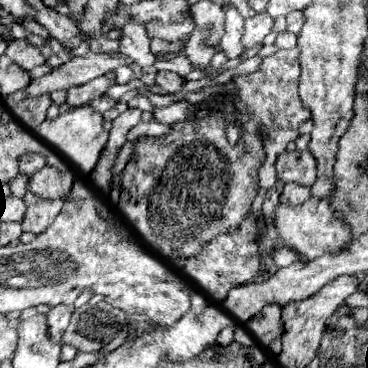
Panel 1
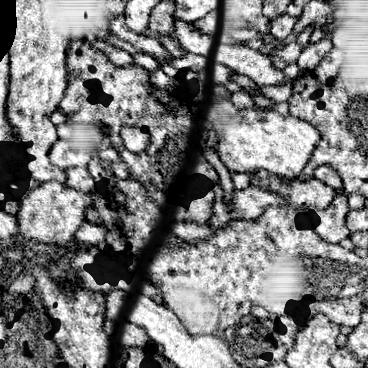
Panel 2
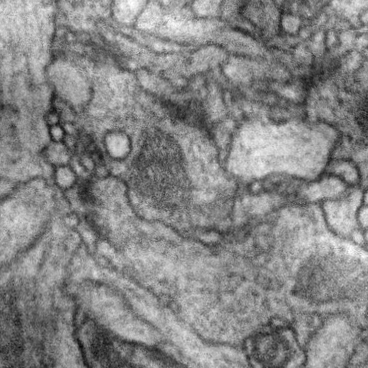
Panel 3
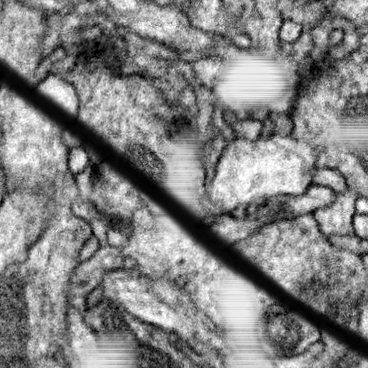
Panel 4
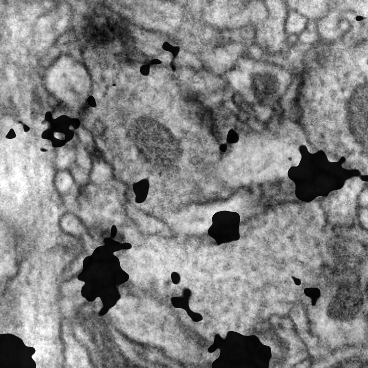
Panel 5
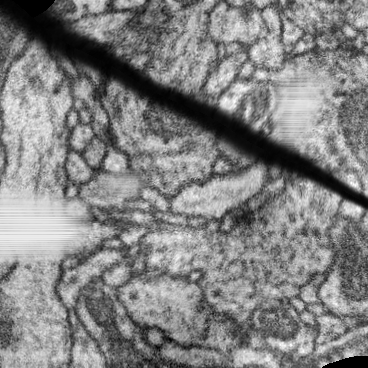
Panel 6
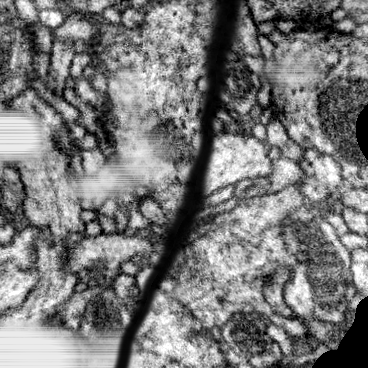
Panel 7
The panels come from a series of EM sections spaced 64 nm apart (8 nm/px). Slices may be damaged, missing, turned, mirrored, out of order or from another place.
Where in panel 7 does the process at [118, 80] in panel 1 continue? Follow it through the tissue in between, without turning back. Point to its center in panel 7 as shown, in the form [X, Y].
[233, 84]

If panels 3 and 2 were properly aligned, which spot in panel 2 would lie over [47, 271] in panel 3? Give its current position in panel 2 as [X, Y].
[73, 277]

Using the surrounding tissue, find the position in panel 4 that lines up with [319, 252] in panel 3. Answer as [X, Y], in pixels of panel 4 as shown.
[313, 265]

